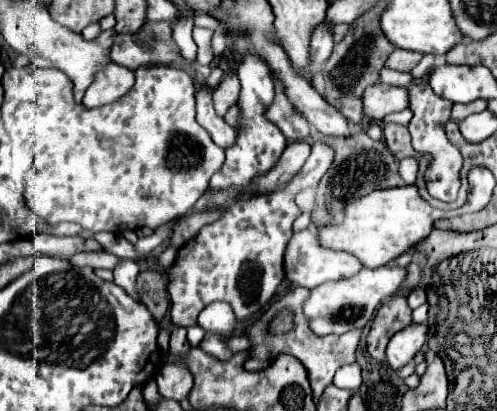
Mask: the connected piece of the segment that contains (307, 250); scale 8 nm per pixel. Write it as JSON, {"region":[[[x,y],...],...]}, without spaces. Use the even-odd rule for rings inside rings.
{"region":[[[301,230],[301,232],[293,232],[291,242],[287,242],[287,252],[285,252],[285,278],[293,284],[293,286],[303,286],[303,288],[315,288],[327,280],[341,280],[341,278],[349,278],[353,274],[357,274],[363,264],[347,252],[335,252],[335,250],[327,250],[321,248],[317,244],[317,240],[313,238],[313,232]]]}

